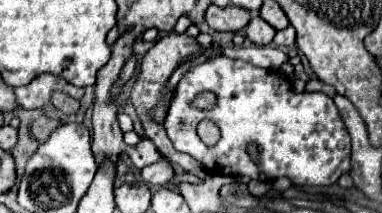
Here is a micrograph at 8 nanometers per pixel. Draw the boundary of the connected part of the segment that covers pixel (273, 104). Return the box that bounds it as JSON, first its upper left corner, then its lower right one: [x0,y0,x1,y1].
[164,57,350,185]

